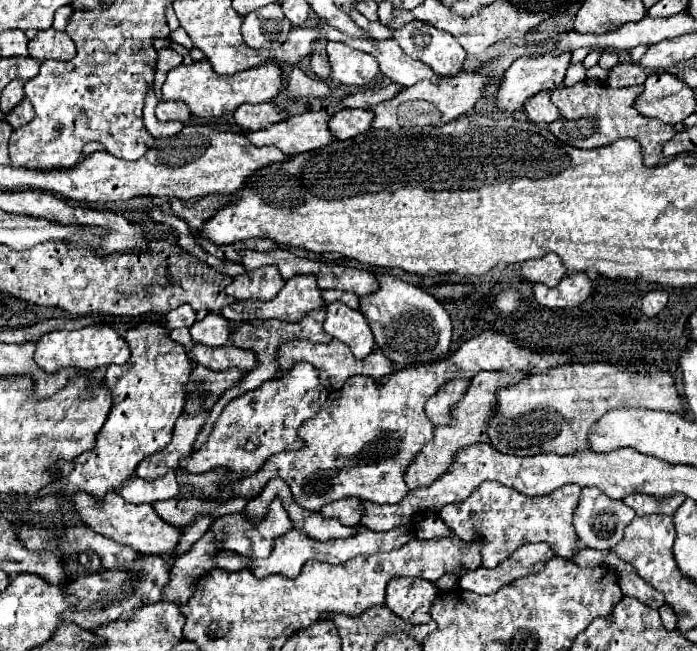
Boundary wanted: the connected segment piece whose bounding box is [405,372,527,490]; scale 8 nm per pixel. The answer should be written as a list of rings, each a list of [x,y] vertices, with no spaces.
[[[481,372],[481,374],[477,374],[471,380],[471,386],[465,392],[465,396],[457,404],[453,404],[453,408],[449,410],[449,414],[451,414],[449,424],[435,426],[431,442],[427,442],[419,450],[417,458],[413,458],[413,462],[407,466],[407,470],[405,470],[405,484],[407,484],[407,488],[413,490],[417,486],[425,486],[425,484],[429,486],[429,482],[435,482],[437,476],[441,476],[449,468],[449,462],[453,462],[453,454],[459,448],[475,444],[475,442],[489,442],[487,420],[493,416],[497,390],[515,384],[517,380],[521,380],[525,376],[527,374],[515,374],[515,376],[511,376],[511,374],[505,374],[505,372]]]

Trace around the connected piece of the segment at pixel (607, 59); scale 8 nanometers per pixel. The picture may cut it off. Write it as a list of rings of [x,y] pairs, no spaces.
[[[604,51],[601,55],[601,58],[598,62],[598,65],[601,66],[603,69],[611,70],[616,65],[620,63],[619,57],[617,56],[617,53],[614,51]]]

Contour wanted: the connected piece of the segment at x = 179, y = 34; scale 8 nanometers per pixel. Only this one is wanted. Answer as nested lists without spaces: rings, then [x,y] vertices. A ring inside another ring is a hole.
[[[179,26],[177,30],[173,30],[173,32],[169,32],[169,40],[171,40],[171,42],[177,42],[177,44],[183,44],[183,46],[185,46],[185,48],[189,48],[189,50],[193,48],[191,38],[187,36],[187,32],[185,32],[181,26]]]

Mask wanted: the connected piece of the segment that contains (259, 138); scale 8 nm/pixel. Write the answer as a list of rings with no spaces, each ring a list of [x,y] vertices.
[[[303,112],[245,136],[255,146],[277,146],[285,156],[295,156],[333,142],[327,122],[327,112]]]

